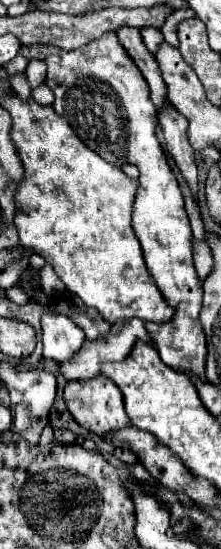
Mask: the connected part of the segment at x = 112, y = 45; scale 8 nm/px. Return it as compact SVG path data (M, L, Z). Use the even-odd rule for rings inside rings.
M109 32L101 38L95 38L93 42L77 48L77 50L57 50L55 46L25 46L19 52L27 60L39 58L47 64L47 86L55 94L53 108L55 112L69 122L69 126L75 130L75 134L99 156L103 156L113 166L133 164L139 168L139 188L135 196L135 208L133 208L133 230L143 246L145 262L149 268L149 274L155 278L159 290L163 292L165 300L175 308L175 316L169 320L169 324L153 324L147 322L147 332L153 338L153 344L157 346L157 352L161 360L175 370L193 370L199 378L205 380L205 336L199 322L199 310L201 310L201 280L197 278L193 260L191 260L191 226L189 218L183 208L183 196L177 186L177 180L165 160L165 154L157 142L155 136L155 110L149 102L149 86L145 86L145 78L141 78L141 72L137 70L135 62L125 54L121 48L117 34Z

